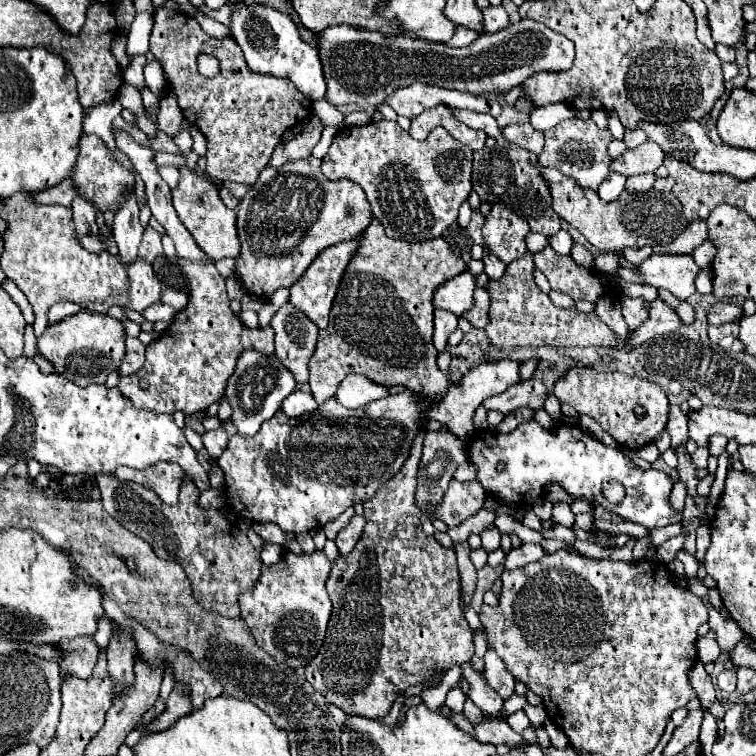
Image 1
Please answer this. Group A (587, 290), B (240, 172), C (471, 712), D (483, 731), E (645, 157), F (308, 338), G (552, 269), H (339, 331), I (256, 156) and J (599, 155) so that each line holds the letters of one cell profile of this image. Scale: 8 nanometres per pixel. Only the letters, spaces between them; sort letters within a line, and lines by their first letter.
A G
B I
C
D
E
F
H
J

